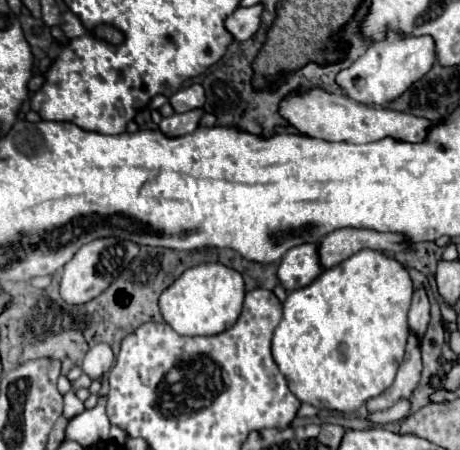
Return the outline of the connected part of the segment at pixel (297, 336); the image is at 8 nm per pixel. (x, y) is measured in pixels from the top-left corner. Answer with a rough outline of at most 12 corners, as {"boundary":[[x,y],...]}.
{"boundary":[[361,250],[293,290],[273,358],[351,414],[403,362],[413,284]]}

